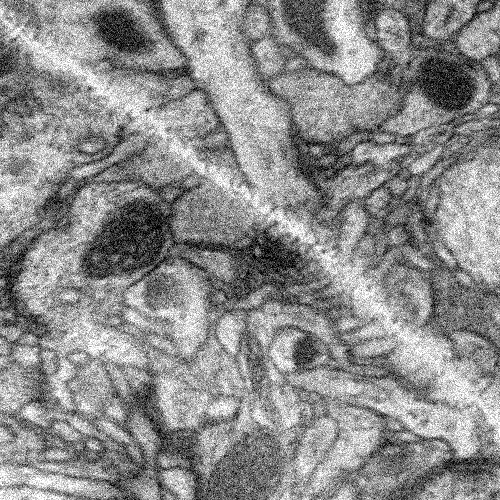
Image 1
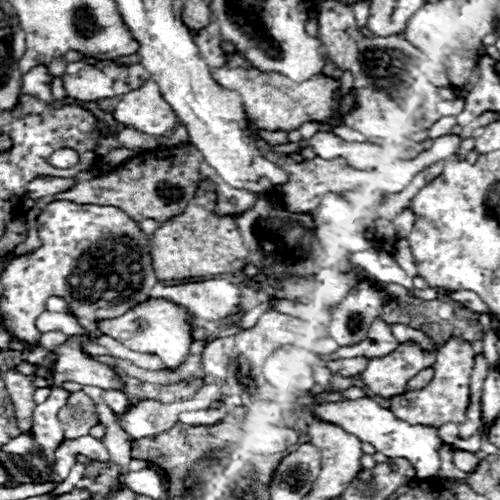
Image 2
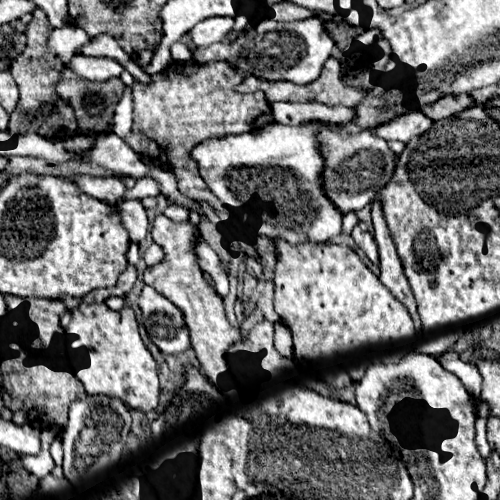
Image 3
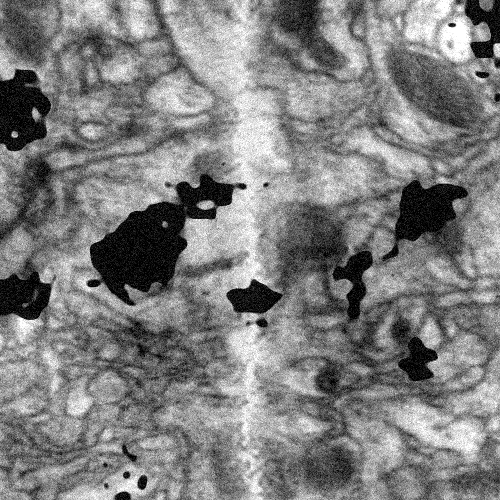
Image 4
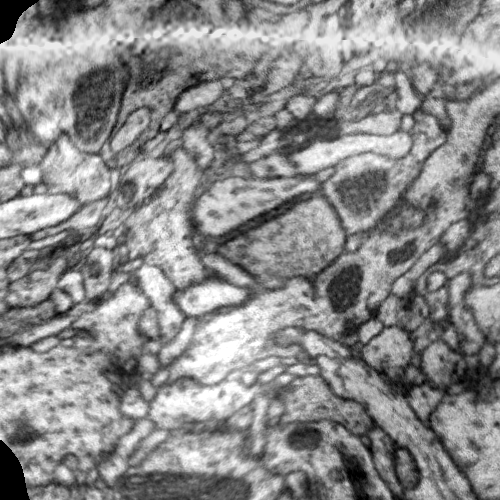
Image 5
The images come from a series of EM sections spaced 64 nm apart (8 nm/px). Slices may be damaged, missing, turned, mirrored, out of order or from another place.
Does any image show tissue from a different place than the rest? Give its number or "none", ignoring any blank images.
3

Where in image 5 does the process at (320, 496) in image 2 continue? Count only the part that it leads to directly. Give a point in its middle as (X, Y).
(64, 166)

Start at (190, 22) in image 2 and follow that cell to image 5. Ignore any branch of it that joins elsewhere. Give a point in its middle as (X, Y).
(406, 470)

